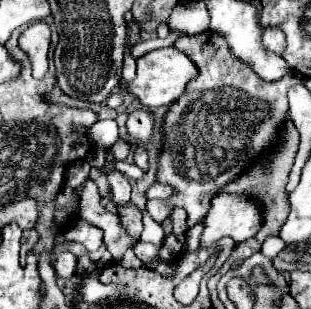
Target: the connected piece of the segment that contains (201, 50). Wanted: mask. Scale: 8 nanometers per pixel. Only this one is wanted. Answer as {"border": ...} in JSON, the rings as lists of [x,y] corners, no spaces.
{"border":[[[214,31],[184,35],[176,41],[176,47],[180,47],[184,53],[188,53],[188,57],[192,57],[192,61],[196,61],[200,75],[196,77],[196,81],[192,81],[192,85],[188,85],[184,97],[180,97],[180,101],[176,101],[164,117],[166,145],[160,153],[158,181],[172,185],[176,189],[176,195],[168,201],[148,201],[146,207],[154,221],[164,221],[164,217],[168,217],[174,207],[184,207],[188,213],[188,227],[192,227],[208,213],[212,199],[220,193],[222,187],[240,177],[248,163],[254,163],[260,153],[264,155],[278,147],[282,133],[280,127],[284,127],[284,123],[288,121],[288,89],[294,85],[294,81],[292,77],[284,77],[282,81],[274,83],[262,81],[248,63],[232,53],[228,41]]]}

